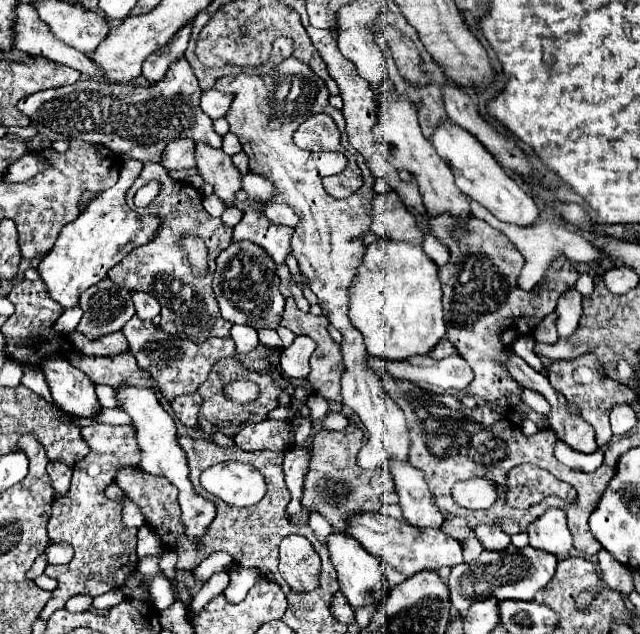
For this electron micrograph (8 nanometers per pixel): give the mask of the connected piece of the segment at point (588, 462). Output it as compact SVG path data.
M556 441L556 459L560 463L564 463L566 467L570 467L572 471L584 471L584 473L590 473L594 471L596 467L602 465L604 461L604 453L602 451L594 451L590 455L586 453L578 453L574 449L570 449L566 443L562 441Z

